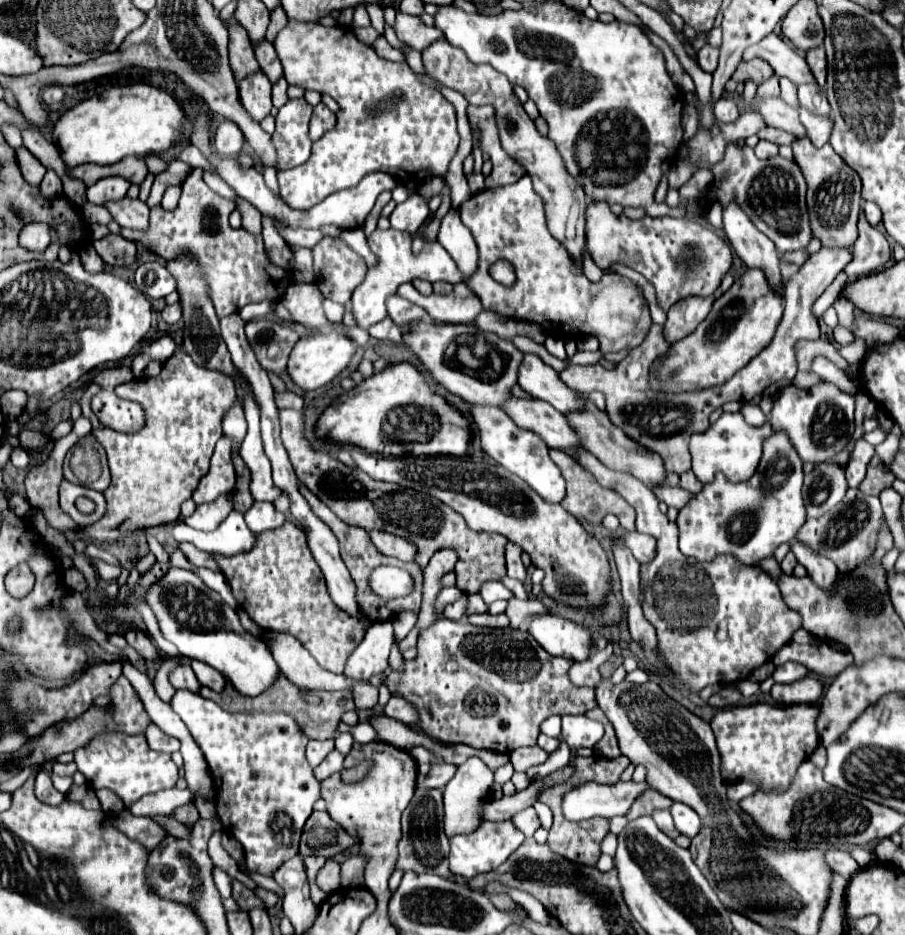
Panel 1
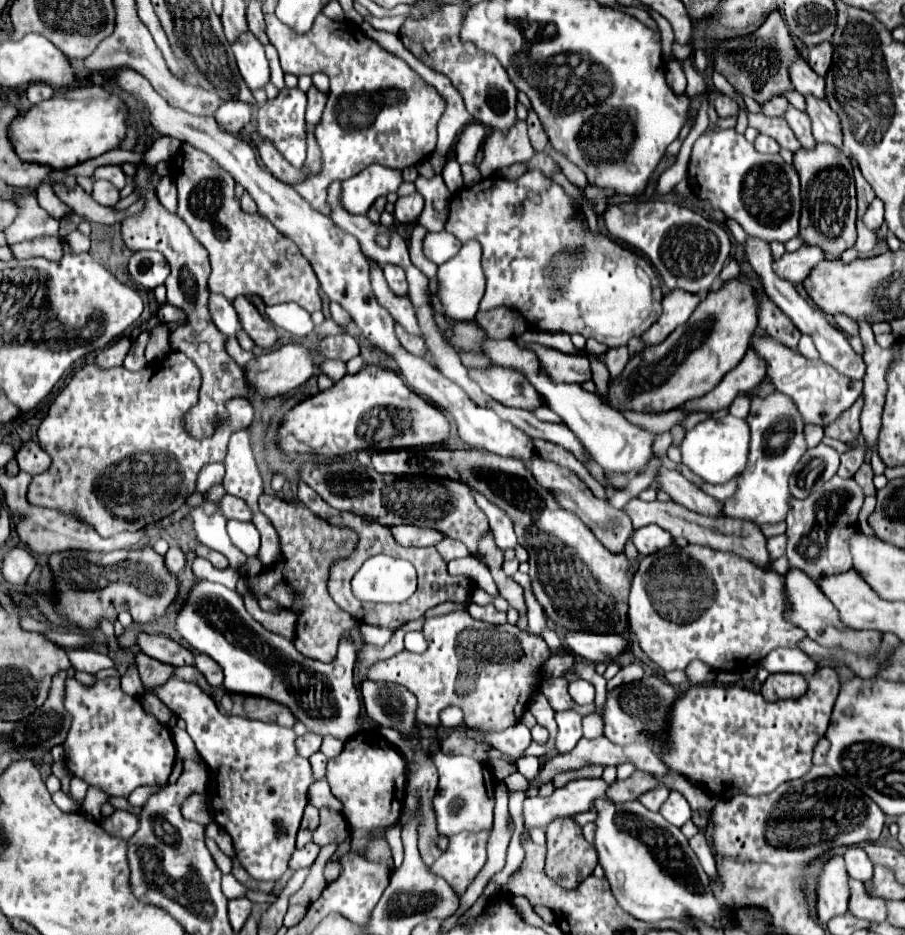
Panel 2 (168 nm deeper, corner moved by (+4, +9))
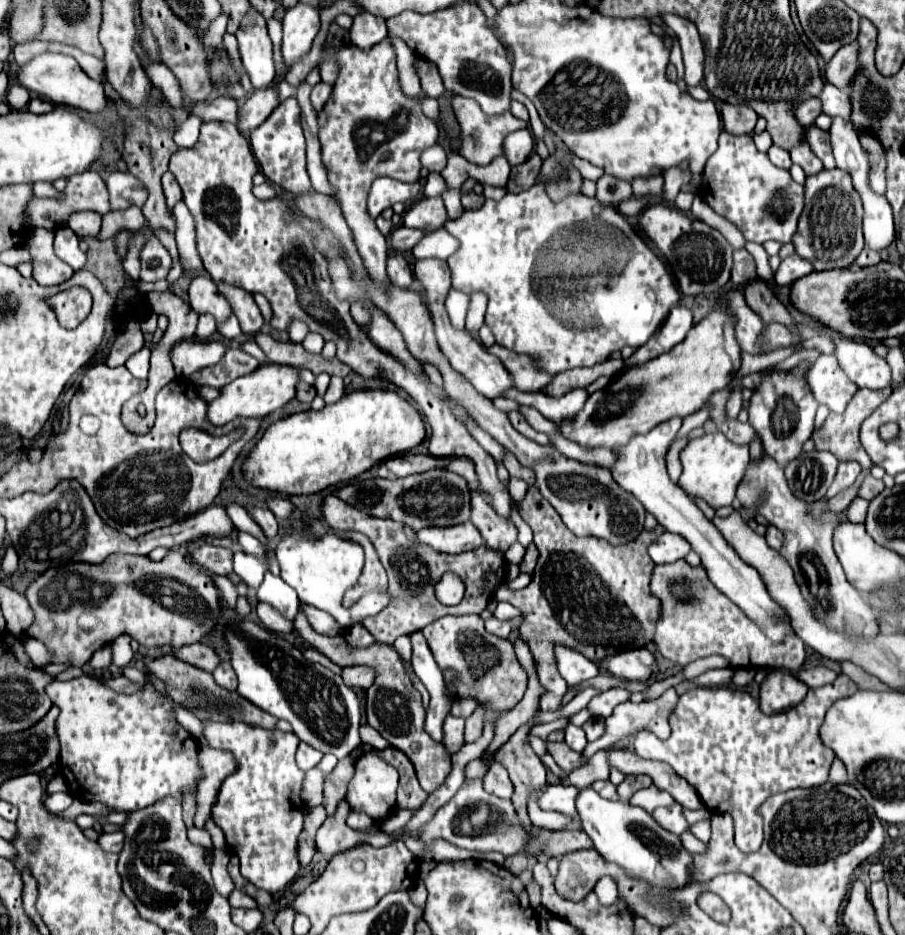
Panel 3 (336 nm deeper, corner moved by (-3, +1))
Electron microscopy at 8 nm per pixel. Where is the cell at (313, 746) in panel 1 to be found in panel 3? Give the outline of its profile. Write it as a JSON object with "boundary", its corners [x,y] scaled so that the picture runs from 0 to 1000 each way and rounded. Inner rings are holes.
{"boundary":[[[331,794],[329,804],[327,804],[327,817],[331,819],[331,824],[340,826],[343,821],[347,821],[354,815],[354,811],[356,811],[356,806],[351,802],[340,798],[338,794]]]}

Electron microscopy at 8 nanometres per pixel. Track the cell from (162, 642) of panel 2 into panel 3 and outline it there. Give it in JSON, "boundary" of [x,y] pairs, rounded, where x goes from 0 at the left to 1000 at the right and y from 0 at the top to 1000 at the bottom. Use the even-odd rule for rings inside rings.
{"boundary":[[[223,687],[208,689],[197,695],[188,695],[188,699],[192,699],[194,704],[199,704],[217,714],[223,714],[228,719],[234,719],[243,710],[243,702],[236,697],[236,693],[230,689],[223,689]]]}

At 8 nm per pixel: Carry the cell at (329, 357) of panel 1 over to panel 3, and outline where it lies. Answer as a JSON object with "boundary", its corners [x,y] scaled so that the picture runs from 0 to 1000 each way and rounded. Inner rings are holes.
{"boundary":[[[292,389],[283,398],[261,404],[252,413],[248,413],[243,417],[243,426],[239,426],[239,430],[230,430],[228,447],[234,456],[248,456],[259,447],[292,447],[294,443],[312,436],[327,424],[327,409],[329,396],[325,391]]]}

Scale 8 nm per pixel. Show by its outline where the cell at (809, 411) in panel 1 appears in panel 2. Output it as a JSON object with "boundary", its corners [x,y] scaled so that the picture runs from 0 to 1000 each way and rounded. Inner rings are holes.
{"boundary":[[[834,357],[830,364],[830,372],[848,387],[848,402],[852,404],[852,411],[859,419],[872,424],[878,430],[890,453],[903,453],[912,458],[914,453],[923,451],[934,439],[938,439],[938,434],[943,434],[943,430],[954,419],[951,406],[934,404],[907,385],[892,385],[885,379],[865,370],[863,366],[856,366],[854,361],[843,361]]]}

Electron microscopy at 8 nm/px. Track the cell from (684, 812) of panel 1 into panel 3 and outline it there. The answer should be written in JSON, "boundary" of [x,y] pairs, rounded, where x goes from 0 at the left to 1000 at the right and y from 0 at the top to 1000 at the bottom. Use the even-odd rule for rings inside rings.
{"boundary":[[[743,860],[738,864],[729,864],[720,868],[720,875],[738,890],[743,892],[754,892],[760,886],[760,879],[754,873],[754,862],[751,860]]]}

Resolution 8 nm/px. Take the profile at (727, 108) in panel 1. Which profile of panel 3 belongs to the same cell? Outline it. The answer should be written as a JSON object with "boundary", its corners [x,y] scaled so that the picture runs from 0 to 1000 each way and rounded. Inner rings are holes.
{"boundary":[[[809,111],[798,113],[798,133],[800,139],[807,143],[831,143],[835,128],[838,122],[827,113],[809,113]]]}

